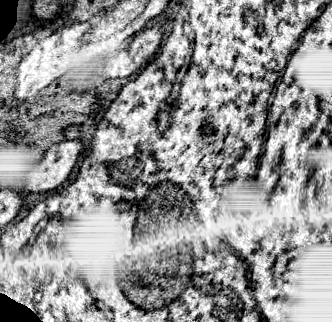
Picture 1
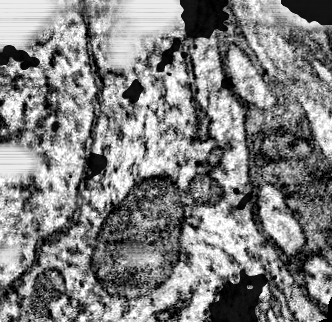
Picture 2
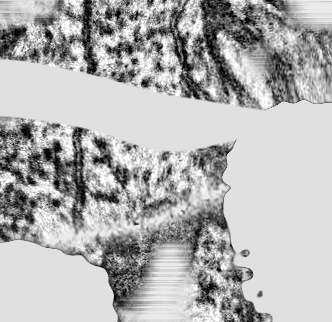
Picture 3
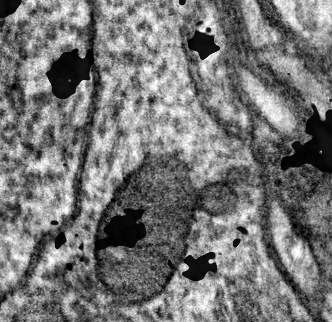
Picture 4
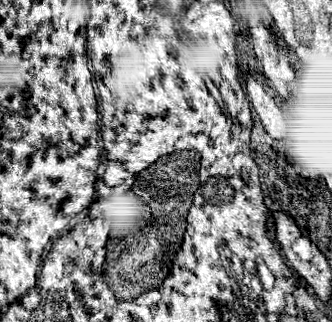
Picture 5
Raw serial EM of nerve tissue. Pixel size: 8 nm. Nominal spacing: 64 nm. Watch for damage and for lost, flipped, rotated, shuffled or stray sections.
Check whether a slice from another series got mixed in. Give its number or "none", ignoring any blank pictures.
none

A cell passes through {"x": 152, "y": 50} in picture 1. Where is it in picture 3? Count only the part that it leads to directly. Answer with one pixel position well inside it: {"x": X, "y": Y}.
{"x": 240, "y": 62}

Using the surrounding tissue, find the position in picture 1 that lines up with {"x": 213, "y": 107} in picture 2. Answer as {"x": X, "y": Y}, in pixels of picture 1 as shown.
{"x": 152, "y": 90}

